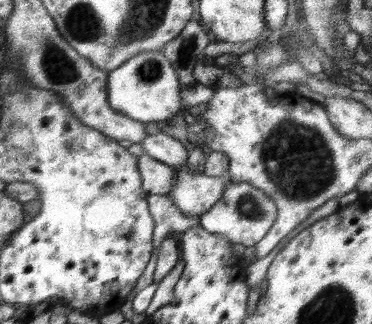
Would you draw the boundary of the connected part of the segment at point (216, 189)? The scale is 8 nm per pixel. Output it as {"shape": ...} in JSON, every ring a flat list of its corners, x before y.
{"shape":[[187,162,174,168,176,181,168,195,184,215,206,213,219,201,228,185,226,177,211,177,204,172,192,173]]}

